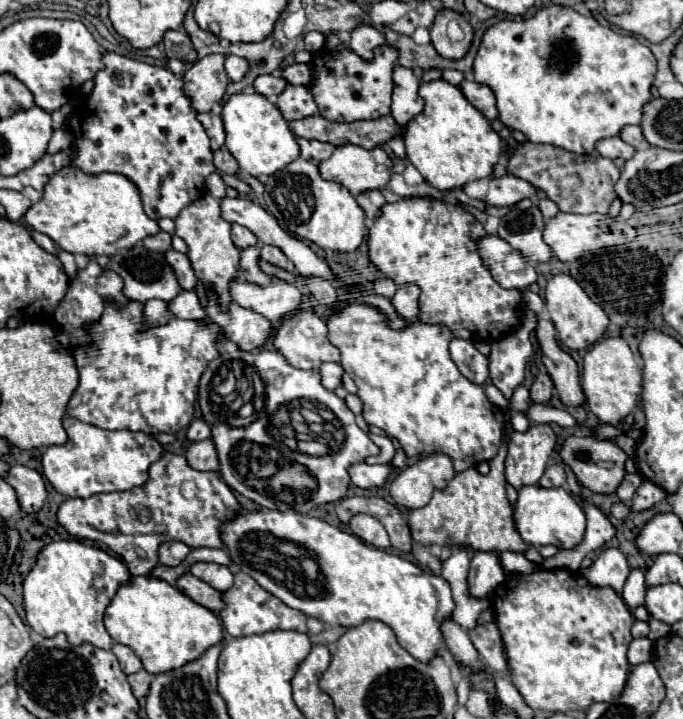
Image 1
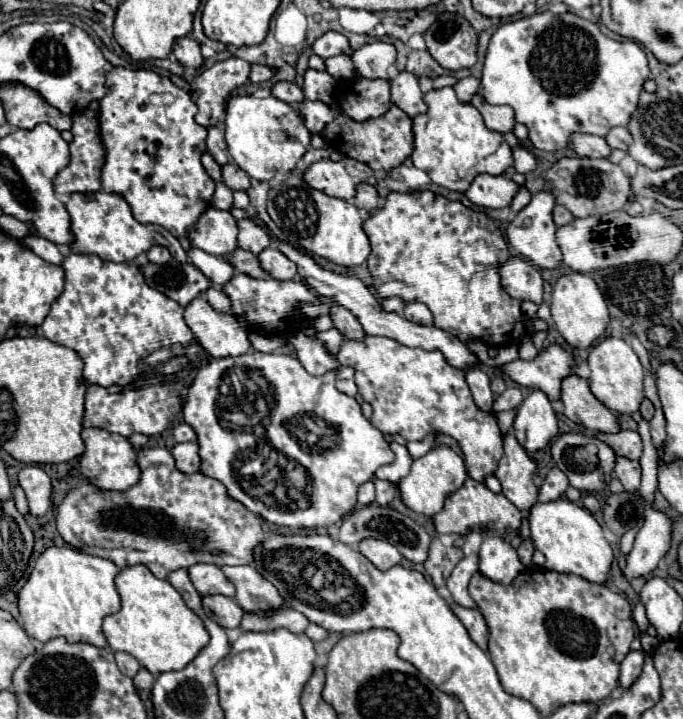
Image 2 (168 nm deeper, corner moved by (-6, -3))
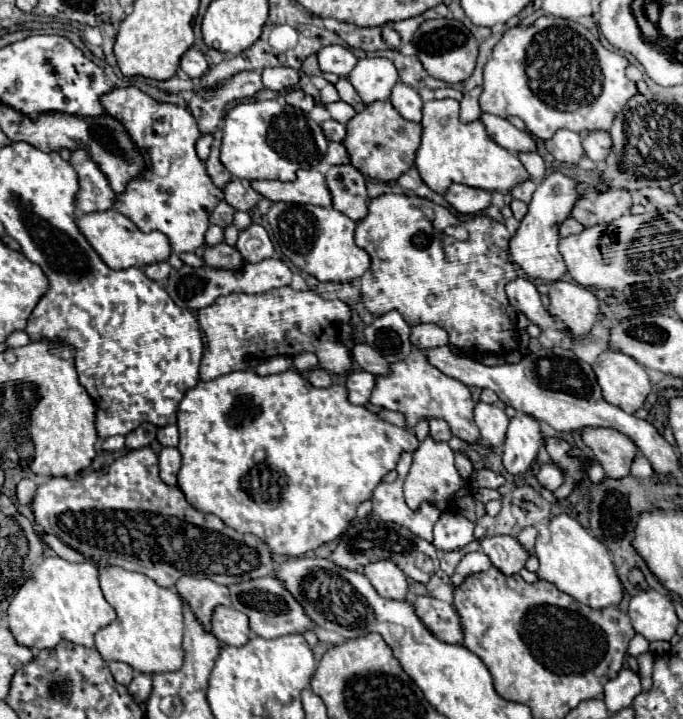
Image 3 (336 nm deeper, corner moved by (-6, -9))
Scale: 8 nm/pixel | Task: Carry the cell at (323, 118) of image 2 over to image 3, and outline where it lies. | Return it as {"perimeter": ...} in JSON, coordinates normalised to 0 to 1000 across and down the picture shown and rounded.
{"perimeter":[[[482,166],[482,168],[473,168],[470,171],[470,179],[476,185],[476,191],[482,196],[502,196],[505,193],[505,174],[499,174],[496,168],[490,166]]]}

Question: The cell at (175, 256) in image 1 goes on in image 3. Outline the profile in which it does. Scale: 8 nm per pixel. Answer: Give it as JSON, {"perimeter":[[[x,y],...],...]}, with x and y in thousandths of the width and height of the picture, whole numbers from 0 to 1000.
{"perimeter":[[[168,291],[157,293],[136,293],[113,302],[113,316],[124,327],[124,332],[133,338],[133,344],[142,349],[142,355],[163,371],[163,374],[186,374],[186,371],[209,371],[218,366],[242,363],[250,355],[247,332],[236,327],[236,321],[206,324],[192,305],[186,305],[180,296]]]}

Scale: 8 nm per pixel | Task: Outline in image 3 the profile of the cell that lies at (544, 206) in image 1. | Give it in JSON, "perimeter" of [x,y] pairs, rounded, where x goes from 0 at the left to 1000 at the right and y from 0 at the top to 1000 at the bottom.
{"perimeter":[[[830,302],[821,316],[818,316],[818,327],[821,330],[830,330],[830,327],[842,327],[842,324],[851,324],[854,321],[854,313],[845,310],[839,302]]]}

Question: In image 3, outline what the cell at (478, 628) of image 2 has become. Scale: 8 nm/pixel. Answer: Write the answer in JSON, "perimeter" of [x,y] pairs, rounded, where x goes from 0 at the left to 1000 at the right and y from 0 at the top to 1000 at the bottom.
{"perimeter":[[[608,830],[605,833],[611,844],[611,855],[616,855],[616,864],[652,894],[678,894],[678,869],[669,847],[660,839],[643,836],[637,830]]]}

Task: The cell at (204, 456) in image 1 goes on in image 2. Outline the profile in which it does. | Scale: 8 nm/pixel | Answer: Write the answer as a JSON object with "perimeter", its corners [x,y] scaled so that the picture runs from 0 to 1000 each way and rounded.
{"perimeter":[[[256,616],[250,624],[256,647],[265,658],[288,658],[291,655],[291,630],[288,616]]]}

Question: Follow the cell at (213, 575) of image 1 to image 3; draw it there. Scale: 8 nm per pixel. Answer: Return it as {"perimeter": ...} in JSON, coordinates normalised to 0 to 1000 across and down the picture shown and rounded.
{"perimeter":[[[268,800],[256,816],[259,825],[277,839],[288,861],[294,861],[300,875],[309,875],[309,853],[318,841],[332,841],[332,844],[338,841],[335,819],[309,805],[288,805]]]}

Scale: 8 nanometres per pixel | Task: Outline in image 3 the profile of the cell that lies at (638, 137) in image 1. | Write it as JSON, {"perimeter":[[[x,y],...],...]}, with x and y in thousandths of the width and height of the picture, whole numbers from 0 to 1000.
{"perimeter":[[[889,182],[862,185],[854,191],[854,199],[857,199],[857,216],[871,227],[883,227],[898,207],[898,193]]]}

